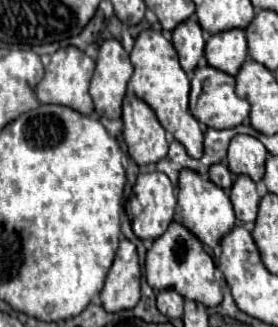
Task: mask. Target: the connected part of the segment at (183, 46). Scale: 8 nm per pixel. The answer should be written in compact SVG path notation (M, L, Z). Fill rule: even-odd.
M196 17L182 21L172 31L172 43L180 55L180 65L186 73L192 73L198 67L200 57L204 55L204 33Z

